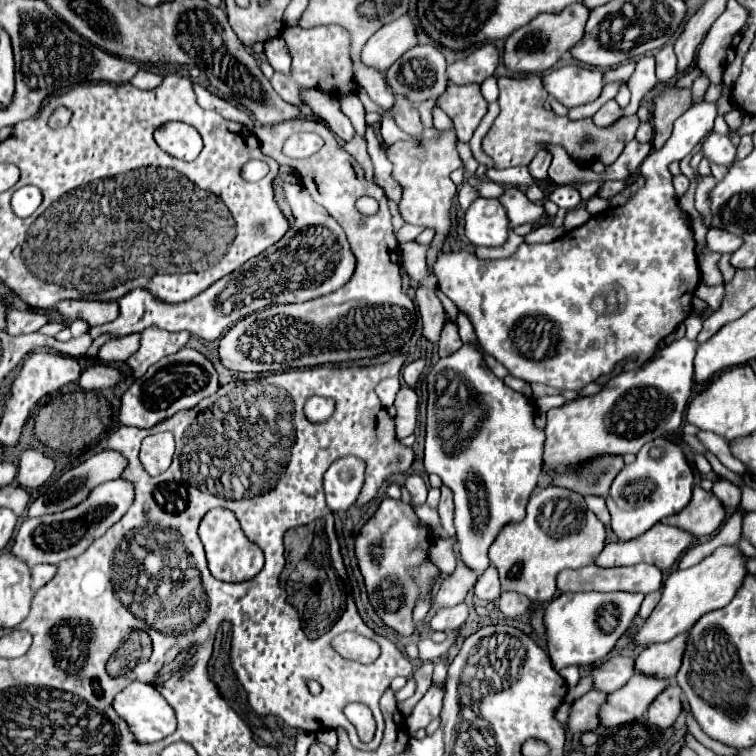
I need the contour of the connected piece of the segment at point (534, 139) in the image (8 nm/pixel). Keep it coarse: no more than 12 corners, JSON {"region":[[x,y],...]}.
{"region":[[542,76],[498,78],[482,150],[528,166],[542,142],[580,164],[612,164],[638,116],[608,128],[546,110]]}

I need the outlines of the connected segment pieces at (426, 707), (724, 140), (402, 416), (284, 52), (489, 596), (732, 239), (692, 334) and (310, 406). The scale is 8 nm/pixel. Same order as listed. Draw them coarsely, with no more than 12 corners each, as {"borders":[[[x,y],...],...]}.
{"borders":[[[430,688],[406,726],[426,728],[442,710],[442,690]],[[716,132],[702,152],[710,162],[730,166],[736,158],[732,140]],[[403,384],[396,396],[396,432],[406,438],[417,425],[419,395]],[[284,40],[264,44],[266,58],[276,72],[290,72],[290,52]],[[494,566],[476,580],[474,594],[484,602],[500,598],[502,588]],[[708,230],[708,250],[736,252],[742,240],[730,232]],[[690,316],[686,324],[686,338],[694,340],[702,330],[702,320]],[[310,398],[304,410],[310,422],[324,422],[334,412],[328,398]]]}

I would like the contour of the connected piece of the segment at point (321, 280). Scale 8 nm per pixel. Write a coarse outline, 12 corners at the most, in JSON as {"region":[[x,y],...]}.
{"region":[[280,182],[294,222],[272,248],[184,304],[136,288],[90,336],[156,324],[206,342],[266,306],[344,286],[344,230]]}

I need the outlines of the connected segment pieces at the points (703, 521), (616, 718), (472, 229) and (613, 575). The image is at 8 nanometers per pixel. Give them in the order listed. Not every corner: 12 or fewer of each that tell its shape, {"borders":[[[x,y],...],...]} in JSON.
{"borders":[[[696,486],[688,506],[660,522],[712,536],[726,510]],[[634,674],[600,706],[600,726],[638,720],[668,686]],[[476,198],[466,210],[474,246],[502,246],[508,216],[496,198]],[[652,564],[562,570],[558,592],[660,590]]]}

